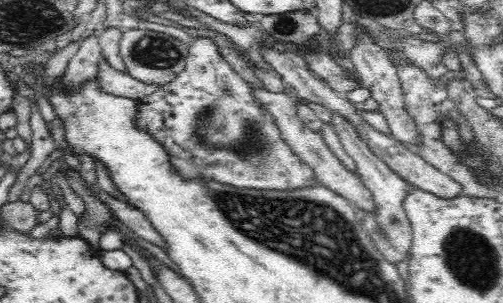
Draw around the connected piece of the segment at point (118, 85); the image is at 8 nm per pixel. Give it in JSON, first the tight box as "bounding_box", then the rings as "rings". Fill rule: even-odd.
{"bounding_box":[97,61,160,99],"rings":[[[102,61],[98,65],[97,75],[99,76],[101,88],[107,88],[109,92],[123,94],[135,99],[154,92],[160,86],[155,80],[141,80],[128,71],[115,71]]]}

